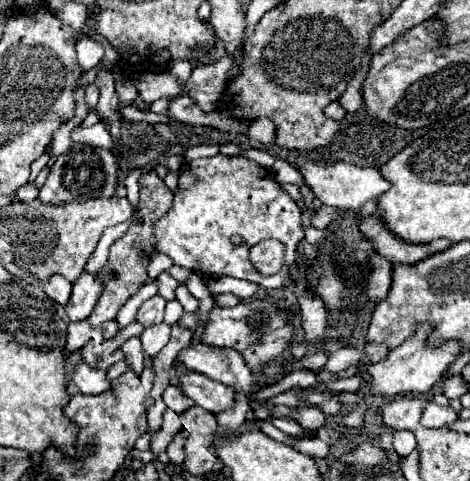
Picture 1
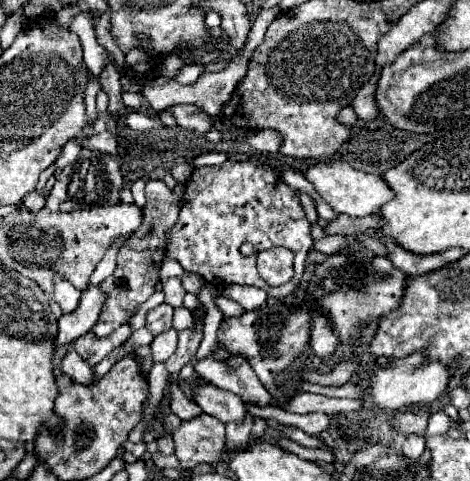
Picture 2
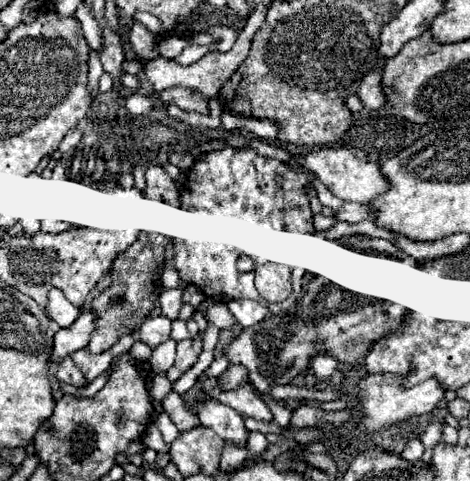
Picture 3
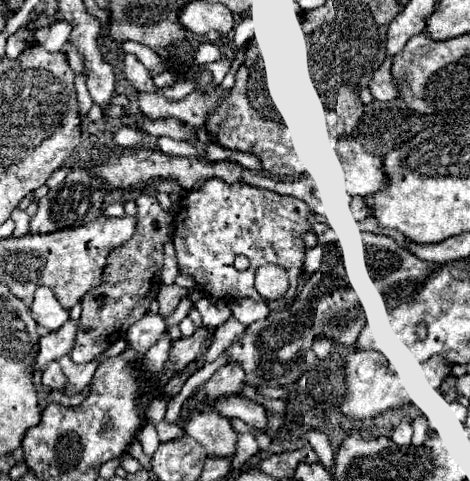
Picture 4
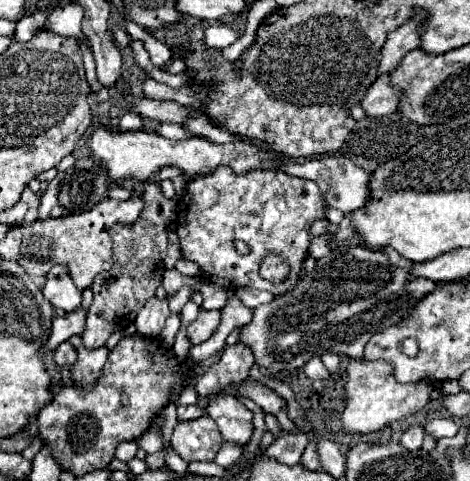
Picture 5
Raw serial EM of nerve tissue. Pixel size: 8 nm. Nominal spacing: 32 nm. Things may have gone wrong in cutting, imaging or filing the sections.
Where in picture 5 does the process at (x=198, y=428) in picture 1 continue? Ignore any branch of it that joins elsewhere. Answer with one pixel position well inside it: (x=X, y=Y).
(x=199, y=440)

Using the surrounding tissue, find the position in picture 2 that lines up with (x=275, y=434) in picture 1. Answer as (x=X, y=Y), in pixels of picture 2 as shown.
(x=283, y=442)

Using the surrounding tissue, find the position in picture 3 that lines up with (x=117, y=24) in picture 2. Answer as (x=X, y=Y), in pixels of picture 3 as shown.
(x=120, y=6)

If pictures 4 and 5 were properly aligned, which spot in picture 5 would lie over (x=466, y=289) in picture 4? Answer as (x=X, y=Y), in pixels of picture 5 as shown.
(x=457, y=305)

